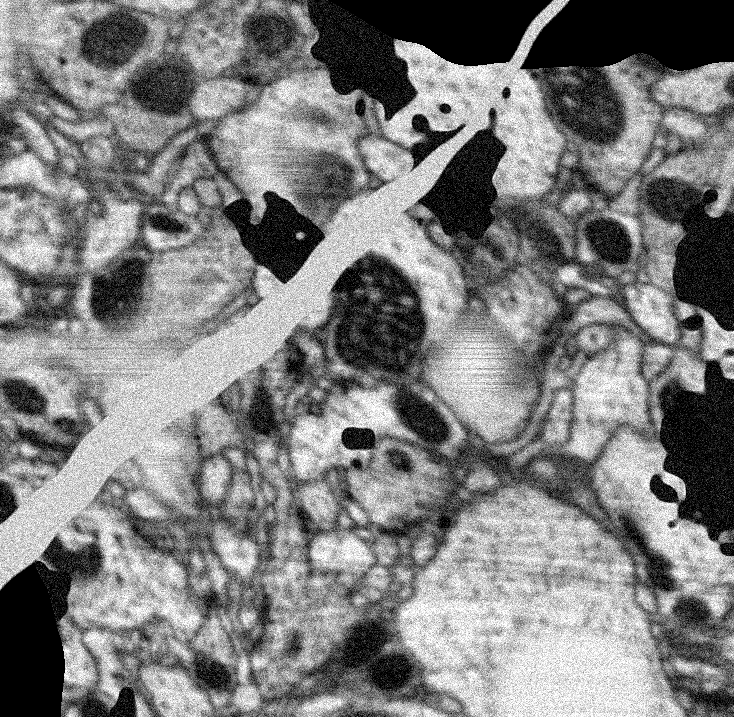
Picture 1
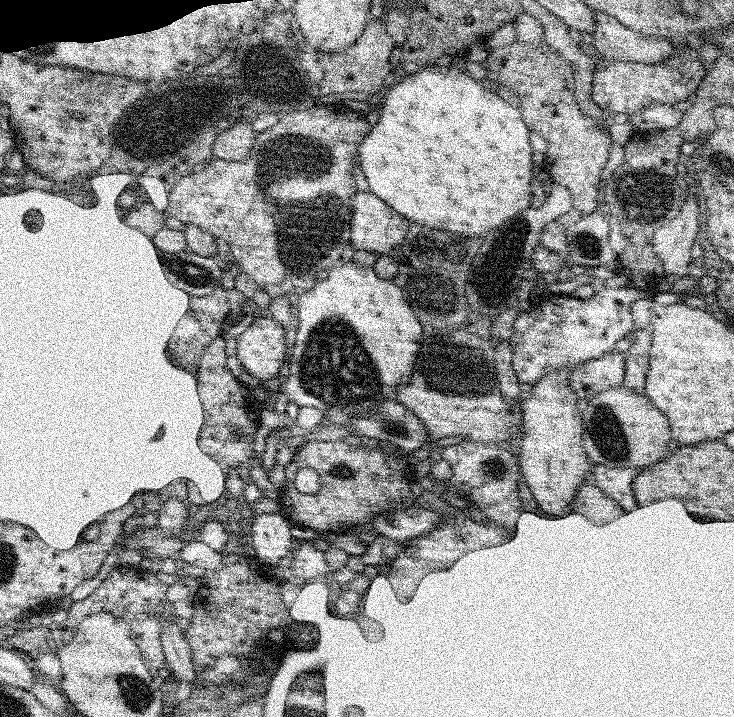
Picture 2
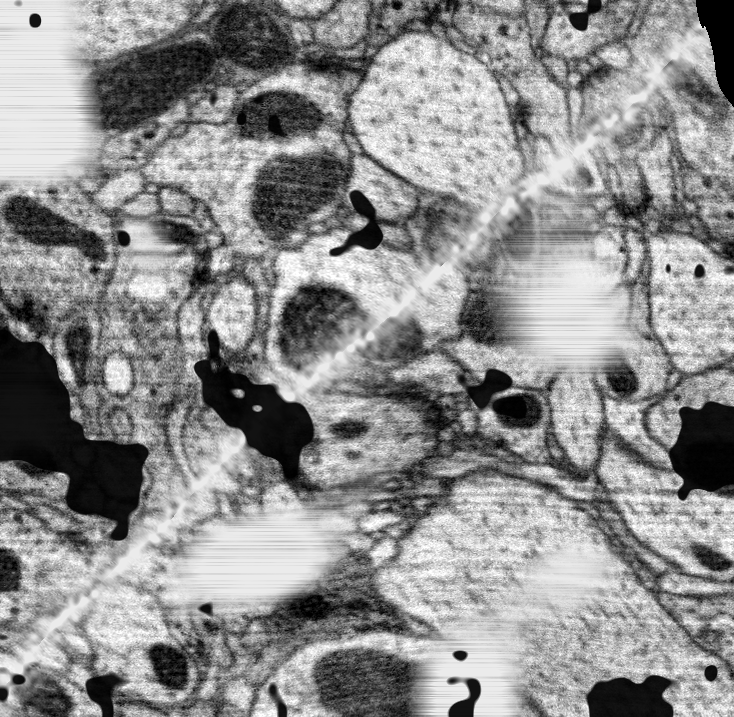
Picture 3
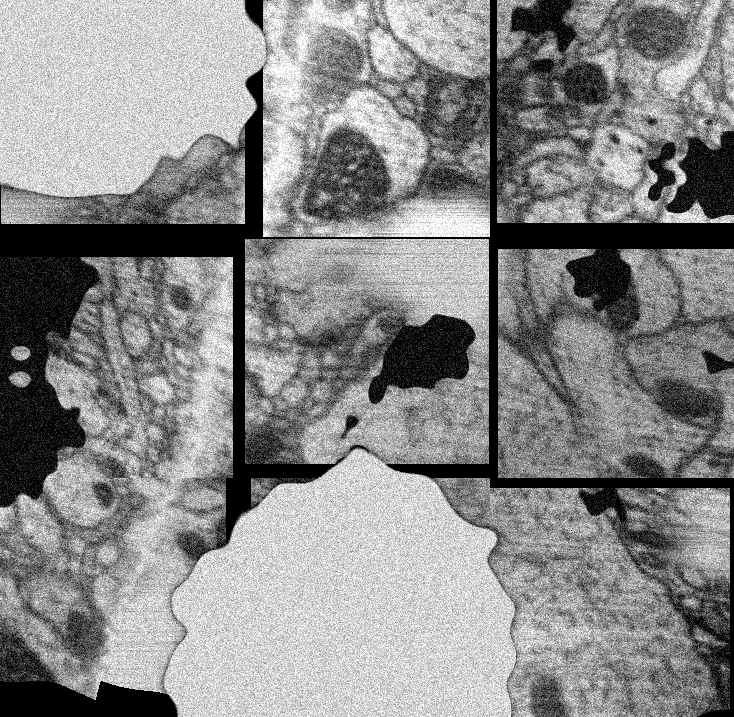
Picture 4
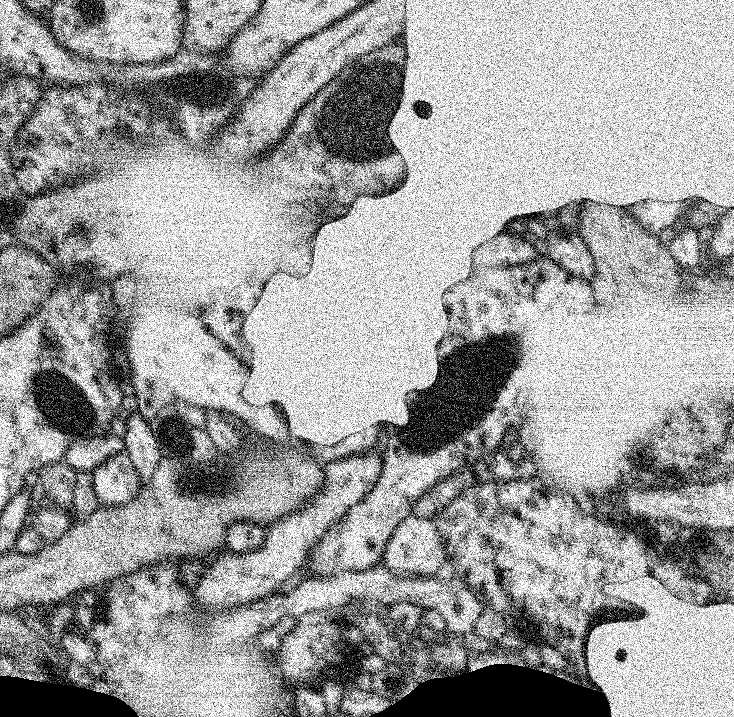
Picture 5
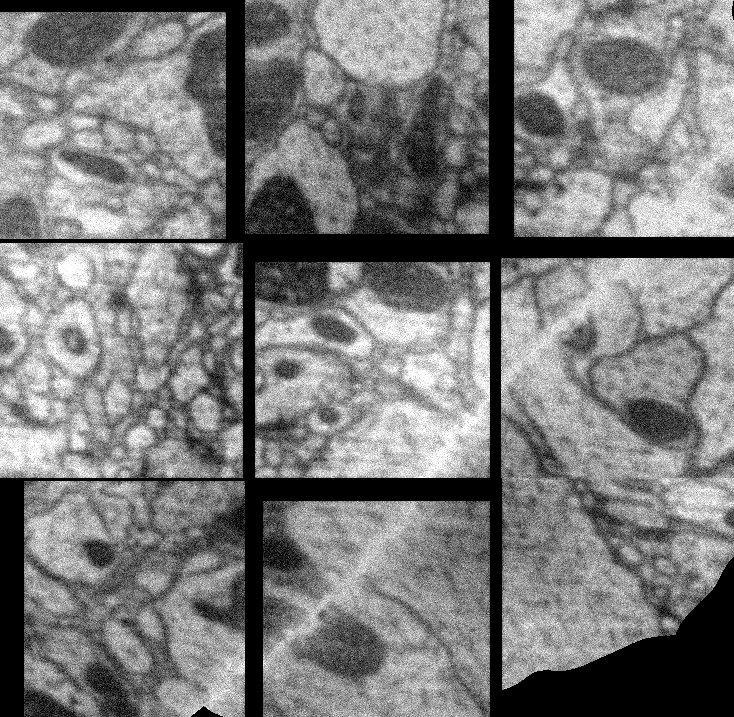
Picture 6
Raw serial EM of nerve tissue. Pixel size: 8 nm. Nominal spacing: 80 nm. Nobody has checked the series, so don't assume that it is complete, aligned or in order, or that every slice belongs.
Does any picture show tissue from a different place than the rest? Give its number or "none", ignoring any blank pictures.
5

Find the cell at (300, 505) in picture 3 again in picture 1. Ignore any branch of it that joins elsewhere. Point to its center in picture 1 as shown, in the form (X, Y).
(318, 502)

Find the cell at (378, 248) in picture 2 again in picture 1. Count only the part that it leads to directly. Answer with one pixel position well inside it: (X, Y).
(390, 162)

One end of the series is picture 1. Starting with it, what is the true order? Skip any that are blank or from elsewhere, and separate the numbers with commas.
1, 4, 6, 2, 3

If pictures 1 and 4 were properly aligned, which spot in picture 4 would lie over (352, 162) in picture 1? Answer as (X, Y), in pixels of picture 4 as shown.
(357, 45)

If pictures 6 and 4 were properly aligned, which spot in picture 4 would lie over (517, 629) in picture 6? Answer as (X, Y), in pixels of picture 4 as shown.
(521, 634)

